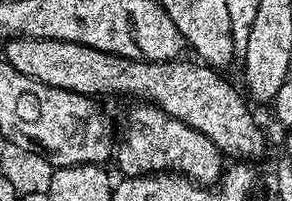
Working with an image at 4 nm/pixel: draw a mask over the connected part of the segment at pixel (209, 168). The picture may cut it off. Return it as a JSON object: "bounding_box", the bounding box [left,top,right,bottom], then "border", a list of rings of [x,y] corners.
{"bounding_box":[113,104,225,184],"border":[[[135,104],[128,112],[127,131],[118,139],[113,162],[119,165],[123,176],[170,172],[181,174],[196,184],[218,183],[225,173],[225,157],[212,140],[152,104]]]}

